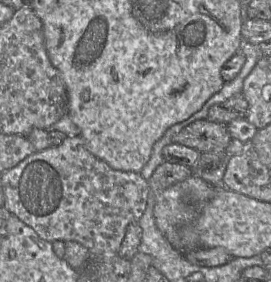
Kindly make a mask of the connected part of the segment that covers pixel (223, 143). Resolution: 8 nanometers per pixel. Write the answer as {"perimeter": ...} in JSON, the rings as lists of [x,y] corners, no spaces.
{"perimeter":[[[206,119],[194,121],[173,137],[173,143],[201,153],[225,151],[231,140],[226,124],[209,122]]]}

